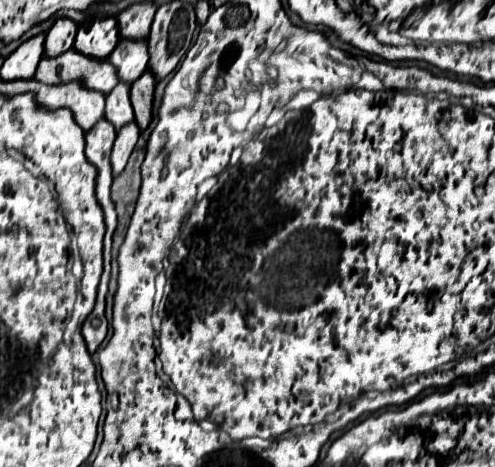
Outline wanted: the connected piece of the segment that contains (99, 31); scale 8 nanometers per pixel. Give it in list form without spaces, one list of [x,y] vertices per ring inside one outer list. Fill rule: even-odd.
[[[95,18],[79,28],[73,50],[79,50],[79,54],[87,54],[89,58],[109,58],[117,42],[119,42],[117,20]]]

